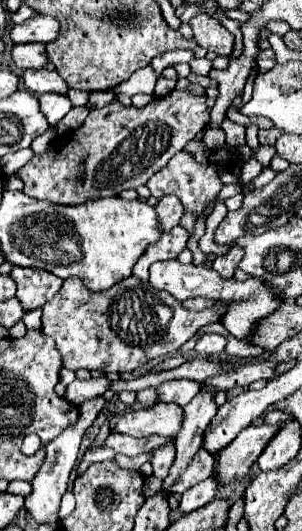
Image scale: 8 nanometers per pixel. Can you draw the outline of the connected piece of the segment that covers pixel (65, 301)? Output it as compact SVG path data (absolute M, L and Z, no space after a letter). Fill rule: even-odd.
M70 276L64 280L58 294L42 308L42 332L54 338L64 368L132 372L152 358L176 352L184 342L194 338L200 328L220 322L226 314L226 306L228 302L216 300L212 310L190 312L184 310L174 296L164 290L154 290L150 282L136 280L134 276L116 282L102 294L86 290L78 276ZM128 298L132 300L132 310L136 314L136 334L128 332L128 322L122 324Z

